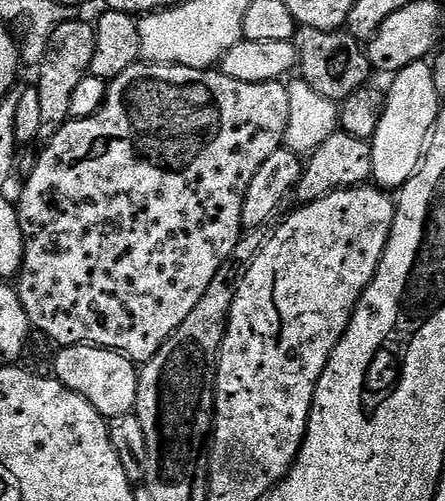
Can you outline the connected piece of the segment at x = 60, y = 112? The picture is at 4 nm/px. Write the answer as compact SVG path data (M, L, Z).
M74 19L60 24L46 42L44 59L38 66L39 77L35 88L39 93L41 127L38 138L49 140L70 118L70 103L75 87L88 76L96 51L96 28L90 23Z

